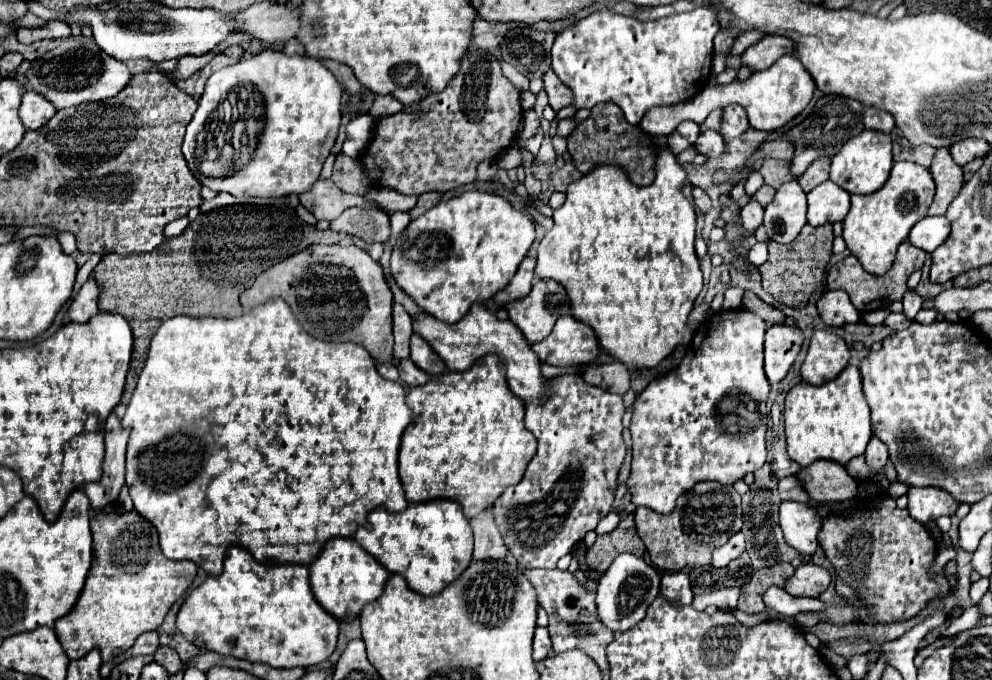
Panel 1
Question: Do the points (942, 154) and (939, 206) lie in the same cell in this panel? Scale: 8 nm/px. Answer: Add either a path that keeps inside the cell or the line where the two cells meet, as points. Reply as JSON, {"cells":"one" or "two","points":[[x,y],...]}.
{"cells":"one","points":[[954,180]]}

